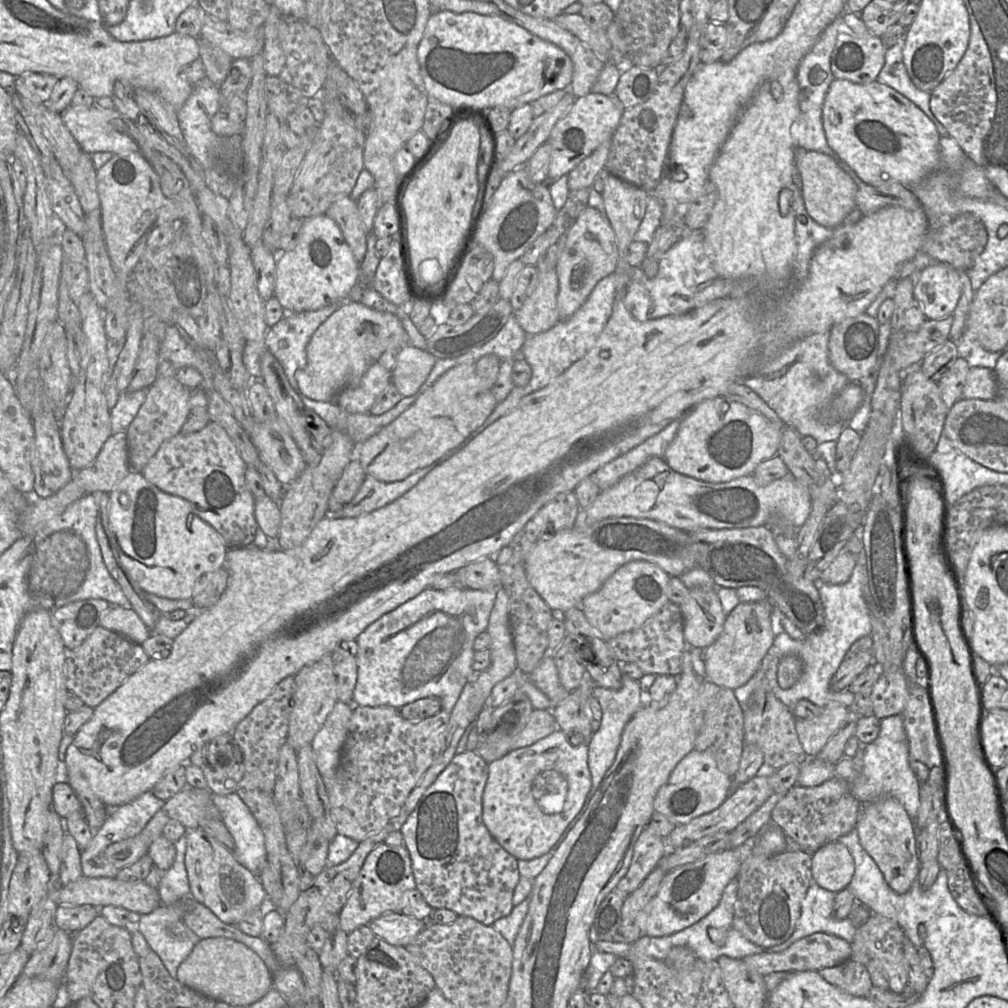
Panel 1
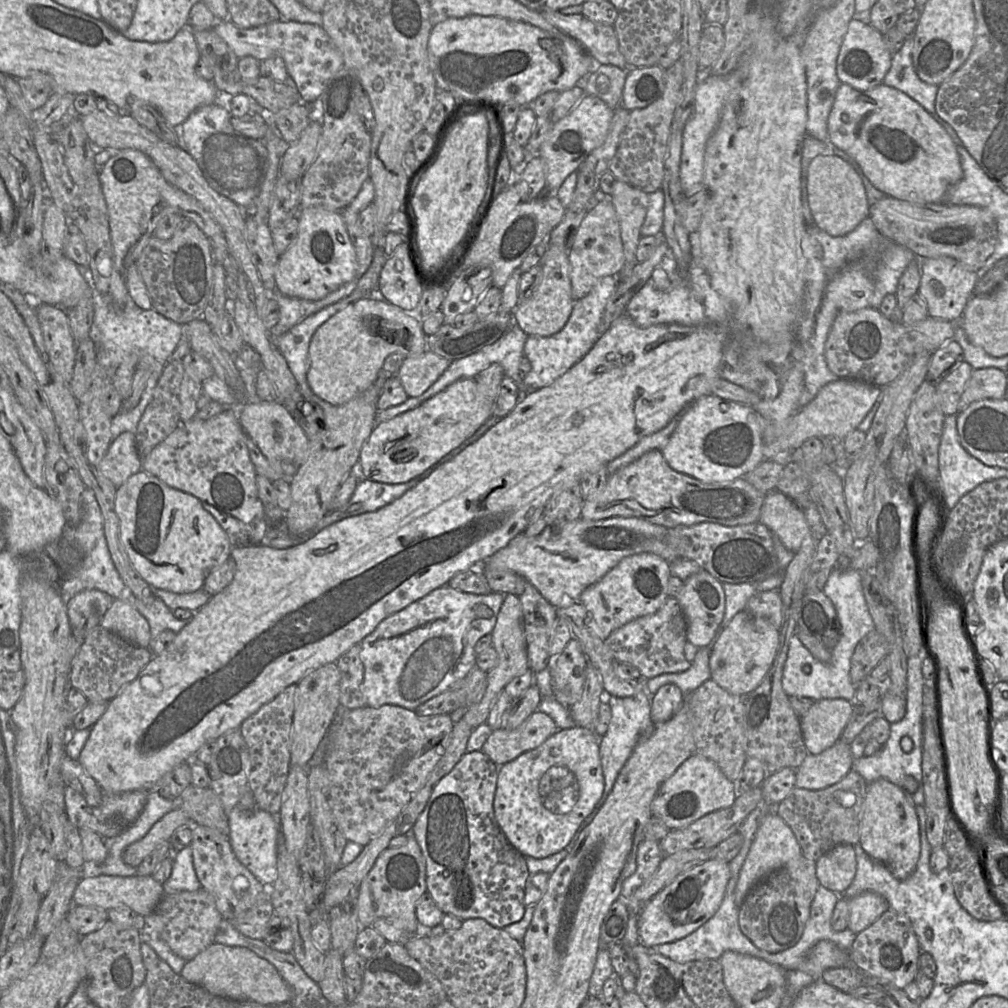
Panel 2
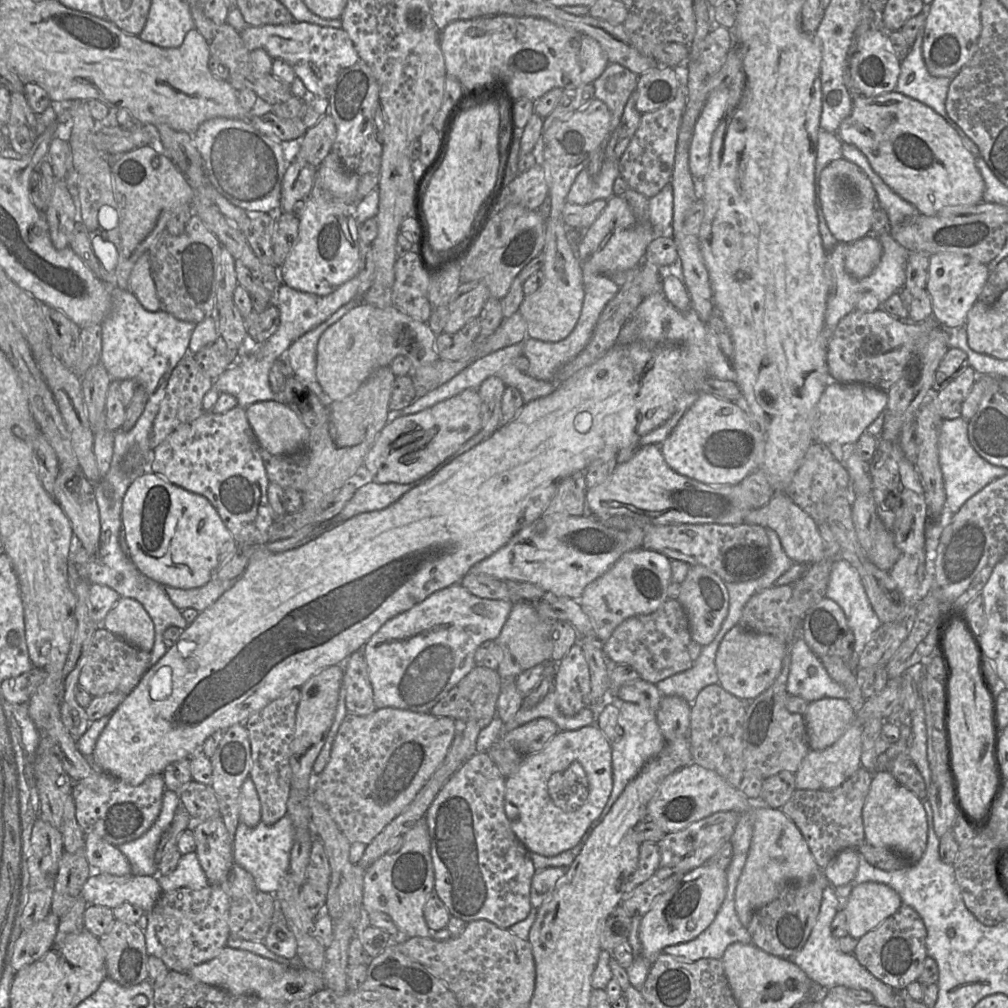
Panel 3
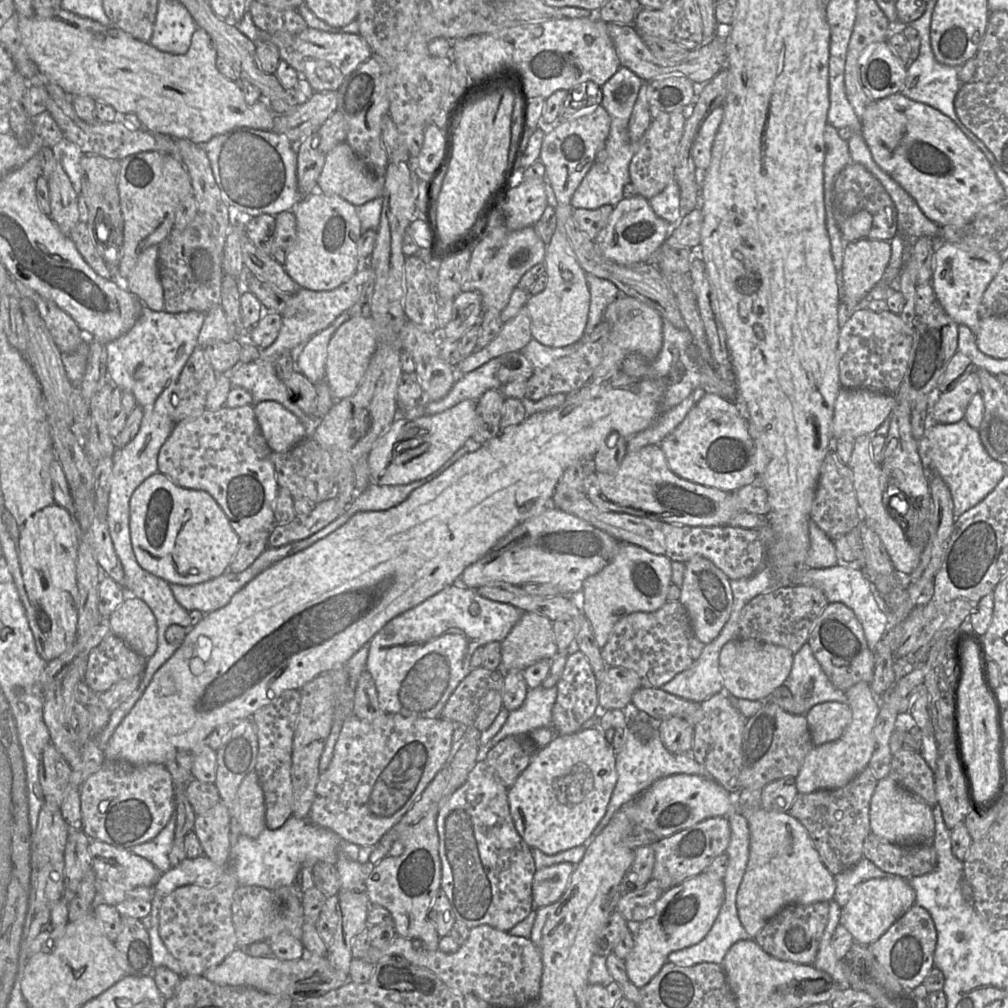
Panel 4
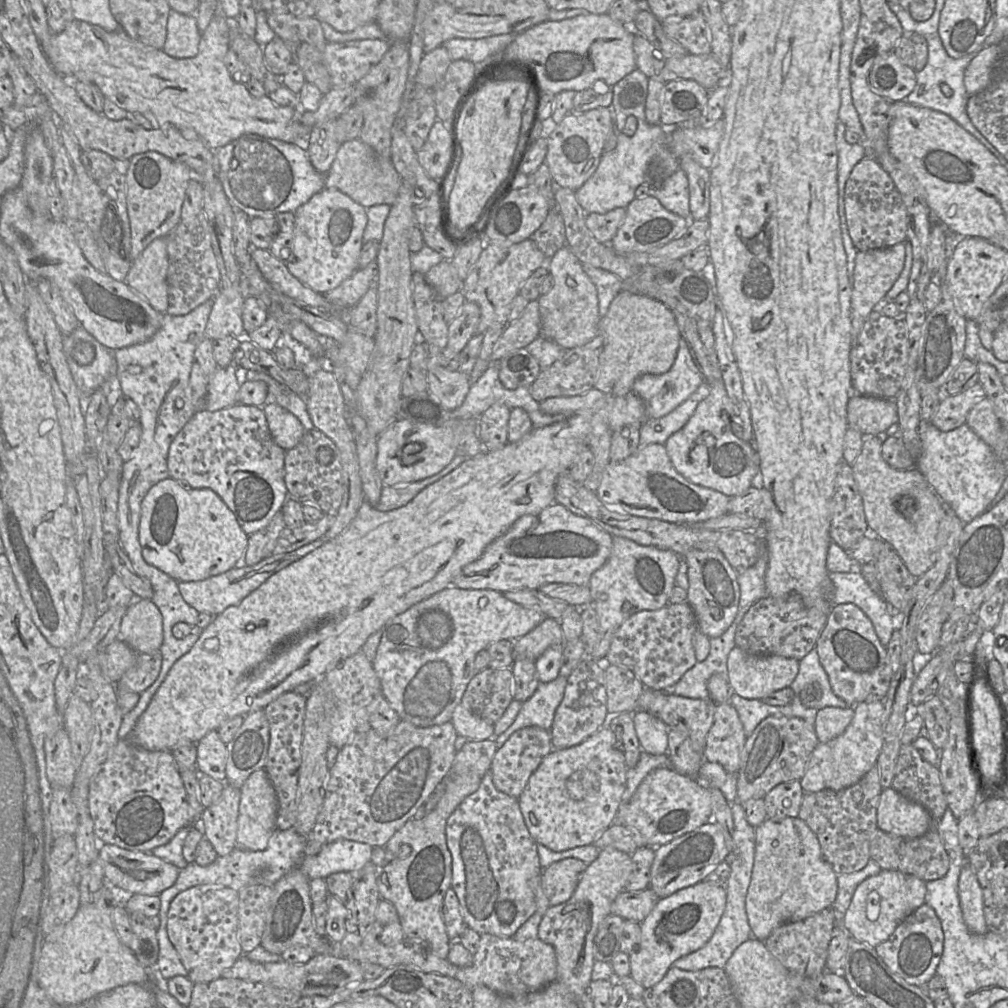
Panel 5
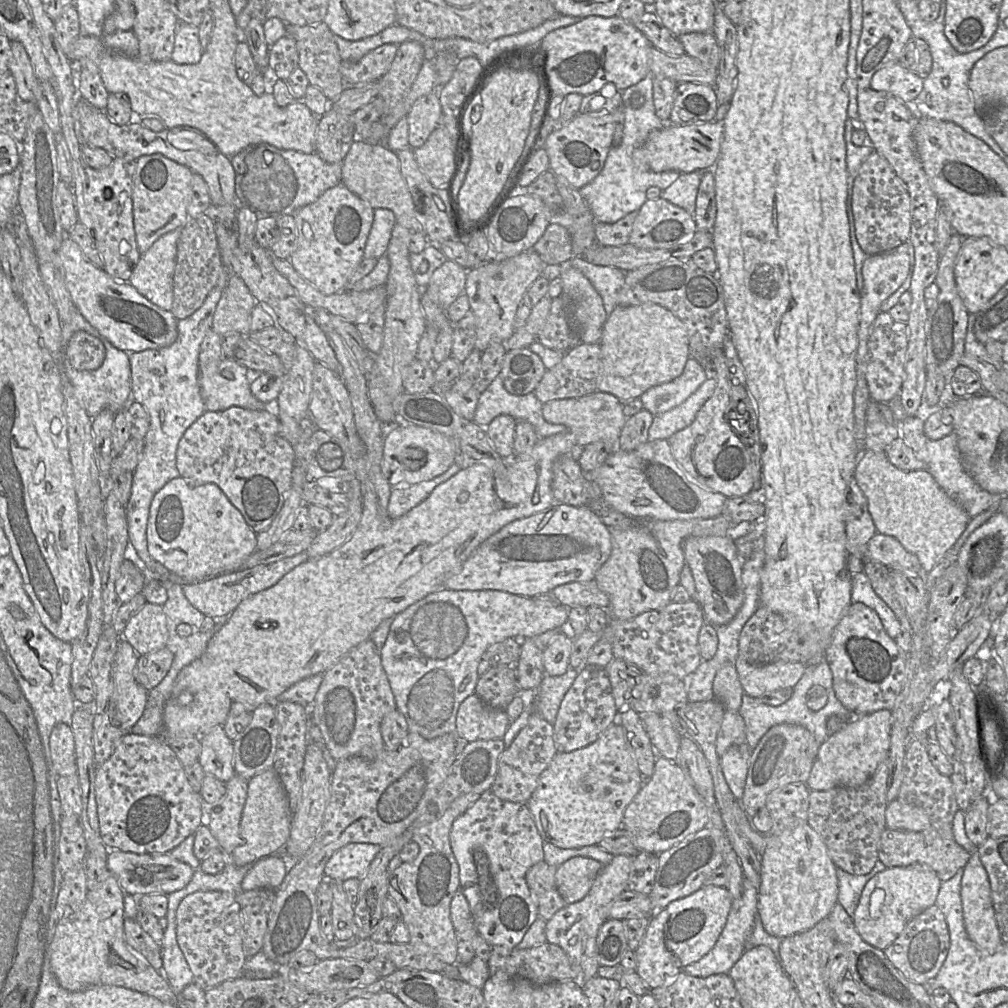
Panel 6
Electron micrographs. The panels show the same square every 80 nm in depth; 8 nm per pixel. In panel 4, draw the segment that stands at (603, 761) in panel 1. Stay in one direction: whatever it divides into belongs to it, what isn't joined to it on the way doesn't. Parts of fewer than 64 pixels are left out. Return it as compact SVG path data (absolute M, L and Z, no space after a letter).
M657 729L654 735L647 741L641 740L629 730L624 745L620 750L616 751L616 769L618 780L606 813L587 842L592 841L605 828L615 812L622 806L629 804L634 799L638 798L638 796L640 796L656 780L674 774L691 774L707 779L713 779L708 770L695 761L691 755L669 752L663 745Z

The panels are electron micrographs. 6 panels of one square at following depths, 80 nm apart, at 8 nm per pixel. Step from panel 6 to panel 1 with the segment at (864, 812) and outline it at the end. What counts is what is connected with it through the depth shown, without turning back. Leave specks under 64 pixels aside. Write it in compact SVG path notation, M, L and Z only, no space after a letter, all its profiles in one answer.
M834 777L814 787L792 787L775 805L771 813L771 822L805 852L814 853L856 828L861 805L851 794L849 783L842 778Z

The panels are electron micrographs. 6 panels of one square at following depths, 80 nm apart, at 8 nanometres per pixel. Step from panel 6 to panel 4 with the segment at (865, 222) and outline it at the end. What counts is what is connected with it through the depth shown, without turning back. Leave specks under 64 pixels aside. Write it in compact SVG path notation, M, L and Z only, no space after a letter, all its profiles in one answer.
M851 163L836 177L834 186L834 207L846 216L861 210L873 216L873 225L867 238L890 241L897 235L897 209L881 182L863 165Z

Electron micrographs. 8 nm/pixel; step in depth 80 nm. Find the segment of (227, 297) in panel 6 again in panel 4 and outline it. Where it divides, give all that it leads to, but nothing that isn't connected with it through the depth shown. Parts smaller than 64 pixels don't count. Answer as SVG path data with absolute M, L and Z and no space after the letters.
M217 305L206 313L198 335L198 346L206 346L216 341L229 341L238 337L238 330L228 323L224 309Z

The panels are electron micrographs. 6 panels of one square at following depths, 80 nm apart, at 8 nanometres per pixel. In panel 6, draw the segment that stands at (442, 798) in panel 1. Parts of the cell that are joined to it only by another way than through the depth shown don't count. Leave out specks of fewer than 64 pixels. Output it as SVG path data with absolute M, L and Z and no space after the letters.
M488 790L453 822L450 844L459 866L460 891L466 897L472 920L487 943L501 956L507 956L522 941L539 917L538 908L526 882L530 867L544 861L541 838L527 804L504 801Z

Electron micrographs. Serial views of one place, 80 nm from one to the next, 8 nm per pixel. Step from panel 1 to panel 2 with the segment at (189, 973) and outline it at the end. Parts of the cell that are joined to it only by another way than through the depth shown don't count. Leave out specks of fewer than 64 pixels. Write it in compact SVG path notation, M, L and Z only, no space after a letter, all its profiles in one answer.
M214 942L192 960L187 961L180 975L213 995L231 1000L254 1001L262 1005L276 1006L290 1003L293 998L293 991L277 969L269 961L245 947Z

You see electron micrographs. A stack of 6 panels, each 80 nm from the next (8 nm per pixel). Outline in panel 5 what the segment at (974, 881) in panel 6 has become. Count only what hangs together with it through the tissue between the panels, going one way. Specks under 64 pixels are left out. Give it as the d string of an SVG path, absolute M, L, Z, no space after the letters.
M967 862L959 878L959 898L964 922L970 932L984 934L988 931L984 910L983 892L977 876Z

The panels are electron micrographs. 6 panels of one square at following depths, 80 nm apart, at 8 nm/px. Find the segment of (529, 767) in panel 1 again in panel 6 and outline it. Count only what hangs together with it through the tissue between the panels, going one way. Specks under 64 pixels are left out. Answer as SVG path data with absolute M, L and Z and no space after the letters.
M614 723L593 743L572 752L557 752L540 775L527 806L543 841L563 849L597 845L607 834L623 826L624 811L644 781L625 729Z

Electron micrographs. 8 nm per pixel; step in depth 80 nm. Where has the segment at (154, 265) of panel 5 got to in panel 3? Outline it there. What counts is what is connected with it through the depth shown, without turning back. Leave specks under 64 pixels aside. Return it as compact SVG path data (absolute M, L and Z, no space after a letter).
M148 252L143 253L134 264L129 276L128 287L128 290L136 296L147 311L160 311L160 303L151 275Z

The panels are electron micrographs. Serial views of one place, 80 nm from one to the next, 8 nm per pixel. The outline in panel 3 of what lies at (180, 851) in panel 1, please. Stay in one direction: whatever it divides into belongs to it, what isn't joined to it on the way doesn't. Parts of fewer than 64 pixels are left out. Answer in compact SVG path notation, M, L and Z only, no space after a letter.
M195 851L182 855L172 873L157 875L157 878L163 893L180 888L198 890L210 886Z

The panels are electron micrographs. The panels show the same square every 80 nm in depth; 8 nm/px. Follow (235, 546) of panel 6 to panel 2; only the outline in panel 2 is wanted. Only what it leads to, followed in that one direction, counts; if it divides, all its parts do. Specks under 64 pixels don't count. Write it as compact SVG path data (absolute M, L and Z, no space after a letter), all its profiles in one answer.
M140 470L138 473L132 475L123 485L117 488L115 495L115 512L119 519L119 536L122 545L130 559L134 569L140 574L152 589L164 589L174 593L190 593L203 588L205 578L208 573L222 565L228 559L231 559L231 550L233 548L226 532L217 522L217 520L204 508L202 502L195 496L186 492L170 487L159 478Z

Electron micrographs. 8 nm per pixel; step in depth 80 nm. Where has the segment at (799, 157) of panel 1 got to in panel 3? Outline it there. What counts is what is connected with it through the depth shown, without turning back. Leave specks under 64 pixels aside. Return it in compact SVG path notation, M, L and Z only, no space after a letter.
M845 158L831 161L819 176L816 207L820 208L826 224L839 243L850 244L871 235L877 195L867 175Z

